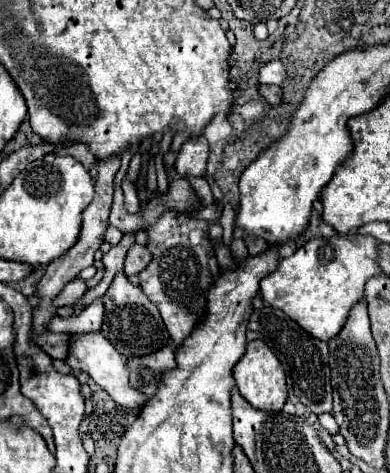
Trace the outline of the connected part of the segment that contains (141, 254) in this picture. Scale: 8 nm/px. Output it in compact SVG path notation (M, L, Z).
M132 245L126 253L126 261L124 261L124 273L130 275L138 275L140 271L144 271L148 267L148 263L152 261L152 253L148 251L146 245Z

